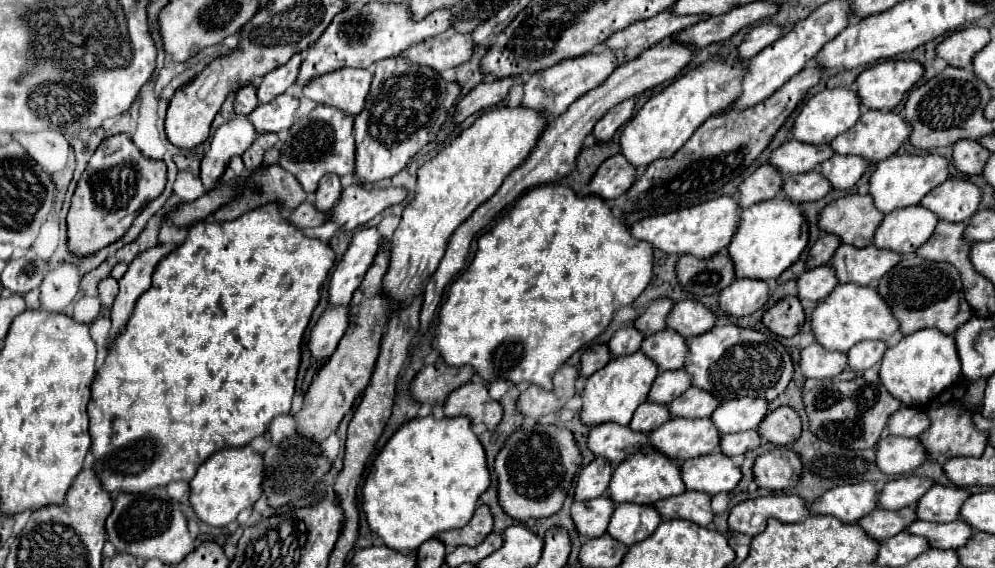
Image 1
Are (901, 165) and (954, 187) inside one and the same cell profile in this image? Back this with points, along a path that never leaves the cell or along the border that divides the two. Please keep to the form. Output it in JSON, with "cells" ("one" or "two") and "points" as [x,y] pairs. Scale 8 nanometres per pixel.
{"cells":"two","points":[[920,204],[921,200],[929,192],[934,191],[936,187],[939,187],[949,178]]}

